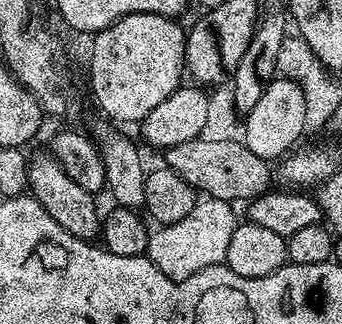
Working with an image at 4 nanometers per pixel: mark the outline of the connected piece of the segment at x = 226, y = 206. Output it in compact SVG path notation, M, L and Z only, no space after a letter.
M212 197L196 200L193 211L189 211L185 219L160 225L148 236L146 256L151 258L151 262L161 272L173 279L182 279L205 267L224 264L229 251L229 239L233 239L233 231L237 224L237 218L231 209L234 208L229 201Z

